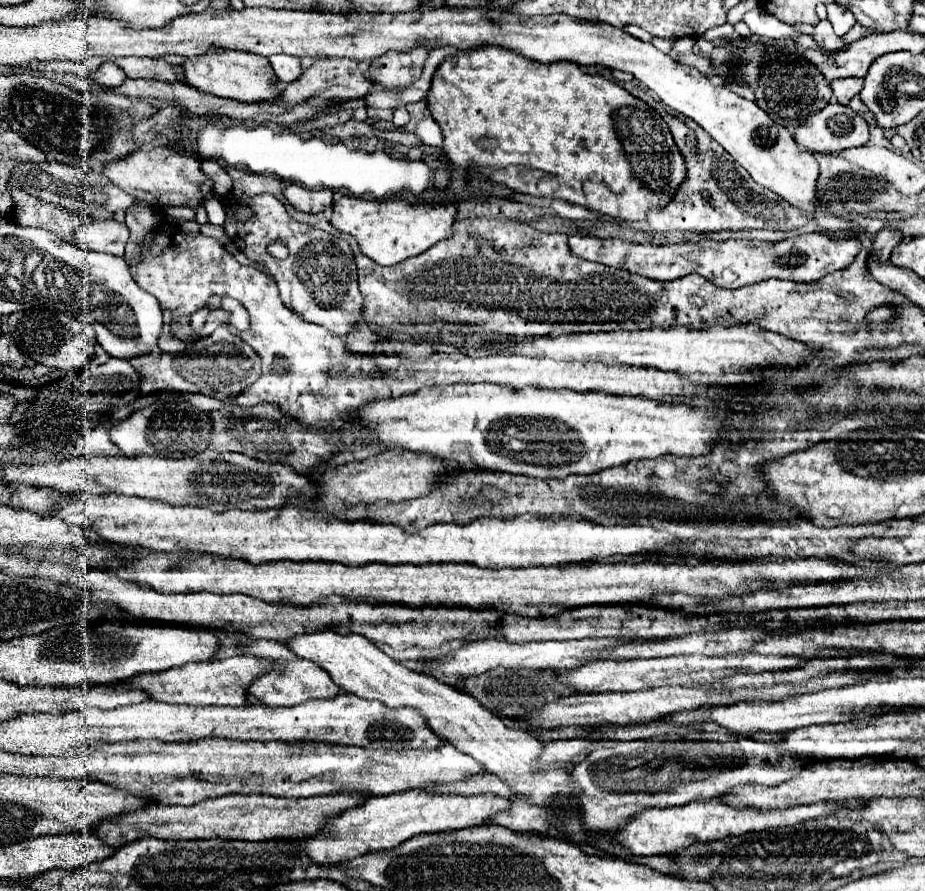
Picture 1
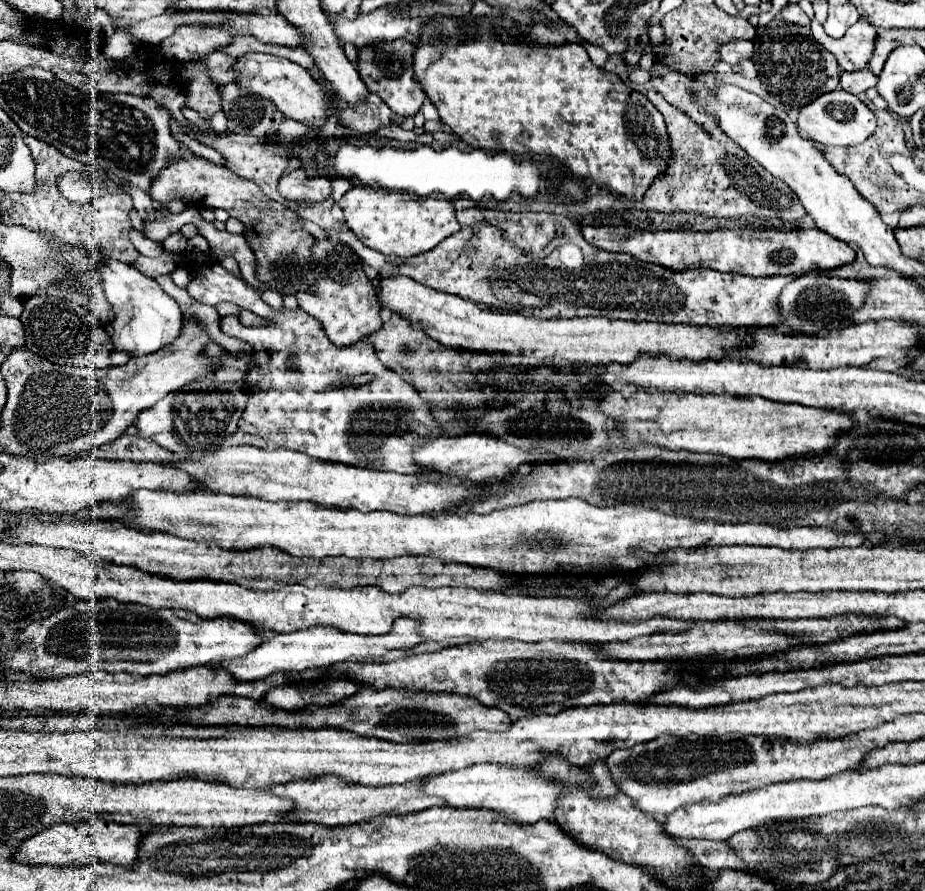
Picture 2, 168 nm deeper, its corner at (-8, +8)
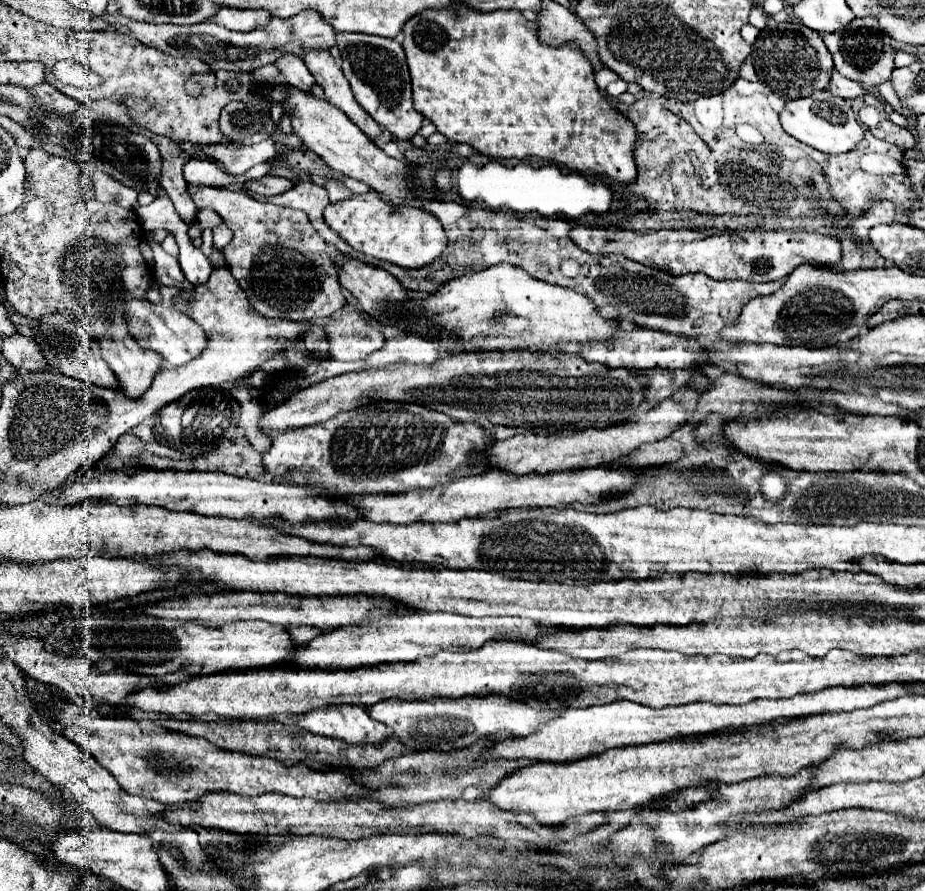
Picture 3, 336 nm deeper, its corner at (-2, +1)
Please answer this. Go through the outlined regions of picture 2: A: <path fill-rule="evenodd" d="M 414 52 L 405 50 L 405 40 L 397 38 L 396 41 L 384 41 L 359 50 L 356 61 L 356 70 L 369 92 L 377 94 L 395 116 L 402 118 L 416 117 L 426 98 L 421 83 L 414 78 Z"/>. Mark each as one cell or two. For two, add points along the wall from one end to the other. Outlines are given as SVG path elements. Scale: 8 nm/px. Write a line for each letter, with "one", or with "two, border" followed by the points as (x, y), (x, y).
A: one

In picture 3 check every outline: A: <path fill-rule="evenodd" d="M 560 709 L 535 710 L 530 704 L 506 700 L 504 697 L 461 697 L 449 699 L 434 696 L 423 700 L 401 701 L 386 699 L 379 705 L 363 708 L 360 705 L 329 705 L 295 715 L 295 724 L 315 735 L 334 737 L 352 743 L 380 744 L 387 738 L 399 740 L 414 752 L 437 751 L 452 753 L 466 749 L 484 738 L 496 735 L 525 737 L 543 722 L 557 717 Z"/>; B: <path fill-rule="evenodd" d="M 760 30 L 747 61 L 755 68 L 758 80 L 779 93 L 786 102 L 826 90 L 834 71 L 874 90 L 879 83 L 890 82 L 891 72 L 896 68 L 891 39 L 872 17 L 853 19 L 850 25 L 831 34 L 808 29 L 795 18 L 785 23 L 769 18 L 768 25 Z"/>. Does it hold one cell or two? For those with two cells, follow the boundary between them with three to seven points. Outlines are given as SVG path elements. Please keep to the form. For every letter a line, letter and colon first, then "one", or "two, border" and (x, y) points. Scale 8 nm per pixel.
A: two, border (366, 708), (366, 712), (372, 718), (382, 722), (391, 730), (391, 736)
B: two, border (819, 33), (822, 42), (830, 52), (835, 70)

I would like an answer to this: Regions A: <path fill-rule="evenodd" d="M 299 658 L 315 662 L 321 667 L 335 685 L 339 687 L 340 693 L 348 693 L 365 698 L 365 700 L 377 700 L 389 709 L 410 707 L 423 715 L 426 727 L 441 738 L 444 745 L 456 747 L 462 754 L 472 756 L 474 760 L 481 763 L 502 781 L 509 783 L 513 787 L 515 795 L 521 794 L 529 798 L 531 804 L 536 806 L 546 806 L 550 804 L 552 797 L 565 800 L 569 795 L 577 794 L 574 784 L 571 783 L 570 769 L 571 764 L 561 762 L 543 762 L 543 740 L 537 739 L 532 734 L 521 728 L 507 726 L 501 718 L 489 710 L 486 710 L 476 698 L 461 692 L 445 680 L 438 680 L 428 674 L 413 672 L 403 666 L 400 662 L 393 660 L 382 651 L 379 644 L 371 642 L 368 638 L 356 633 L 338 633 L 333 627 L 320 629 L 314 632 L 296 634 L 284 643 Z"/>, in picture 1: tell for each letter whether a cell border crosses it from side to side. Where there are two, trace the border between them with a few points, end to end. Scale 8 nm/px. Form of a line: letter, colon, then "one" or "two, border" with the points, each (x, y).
A: one

